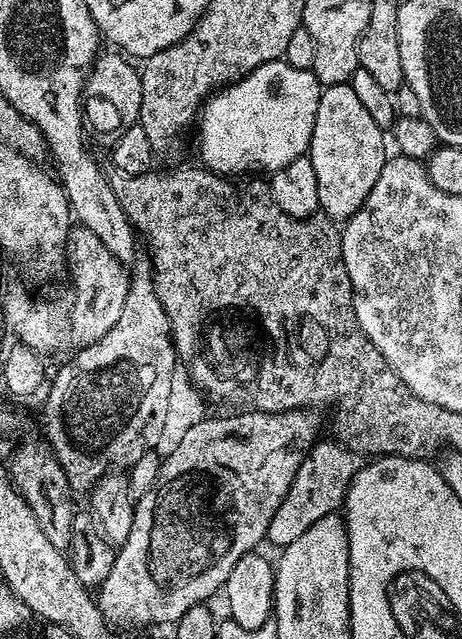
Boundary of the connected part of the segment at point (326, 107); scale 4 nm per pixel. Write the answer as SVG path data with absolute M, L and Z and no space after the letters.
M340 83L322 90L307 154L311 165L315 165L319 208L328 218L348 221L367 201L379 173L383 173L385 139L387 143L386 132L367 114L352 85Z

